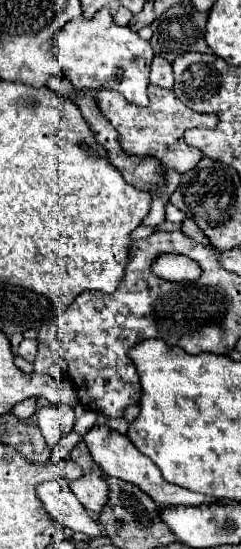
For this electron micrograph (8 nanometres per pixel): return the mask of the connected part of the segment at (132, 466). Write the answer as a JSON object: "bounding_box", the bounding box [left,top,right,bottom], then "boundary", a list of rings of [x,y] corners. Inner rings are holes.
{"bounding_box":[82,426,214,506],"boundary":[[[92,426],[86,434],[82,434],[82,442],[88,446],[88,452],[92,454],[92,460],[104,470],[106,476],[114,476],[114,478],[122,478],[126,482],[136,484],[142,492],[146,492],[156,504],[166,506],[166,504],[182,504],[182,506],[198,506],[198,504],[212,504],[214,498],[204,496],[204,494],[196,494],[196,492],[188,492],[176,484],[164,482],[160,470],[148,460],[148,456],[140,454],[140,450],[136,450],[136,446],[132,446],[132,442],[128,440],[126,434],[118,434],[116,430],[110,430],[108,426]]]}

